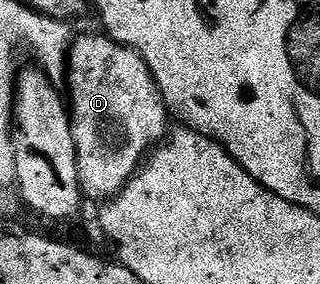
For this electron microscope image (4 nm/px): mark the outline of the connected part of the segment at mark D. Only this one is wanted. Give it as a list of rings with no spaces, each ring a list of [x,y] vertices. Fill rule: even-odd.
[[[106,35],[76,36],[71,42],[67,58],[66,84],[71,84],[69,112],[73,143],[77,147],[79,182],[88,198],[116,197],[139,172],[145,158],[168,136],[169,114],[161,91],[149,71],[143,56],[130,45],[119,45]]]

